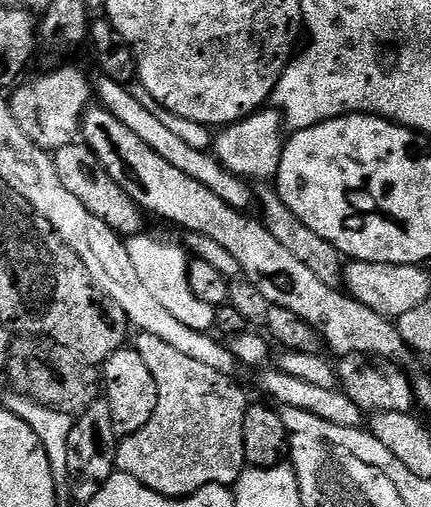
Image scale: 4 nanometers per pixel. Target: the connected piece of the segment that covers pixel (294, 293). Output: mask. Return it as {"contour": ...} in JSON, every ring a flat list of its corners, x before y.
{"contour":[[100,109,100,112,89,123,87,120,83,124,82,139,100,159,100,164,118,181,121,189,131,196,137,204,147,212,153,211,154,214,161,215,164,219,170,219,190,231,196,231,195,233,199,236,213,238,221,243,222,247,228,249,238,261,243,274,255,280,256,287,262,293,262,297,266,297,271,306,290,309,290,313,298,313,298,317,302,317,302,321,306,321,320,334,327,350,329,347,336,357,371,355,377,359,400,361,403,360,404,354,409,354,410,348,393,320,386,315,378,314,377,311,366,305,362,305,333,284,322,281,322,277,318,277,318,273,314,273,314,269,304,265,298,257,294,257,294,253,290,253,290,249,286,249,286,245,282,245,282,241,278,241,271,235,259,218,251,219,250,216,244,215,248,213,231,207,222,197,218,197,210,189,206,189,206,185,194,181,194,177,188,177,186,173,182,173,182,169,176,169,174,165,170,165,170,161,158,157,158,153,154,153,154,149,150,149,150,145,143,143,130,129,126,129,126,125,122,125,122,121,118,121,108,114,107,110]]}

